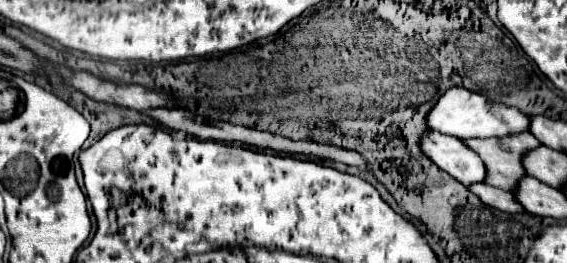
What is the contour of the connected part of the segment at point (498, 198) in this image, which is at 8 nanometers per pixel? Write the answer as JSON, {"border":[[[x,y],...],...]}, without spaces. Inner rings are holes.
{"border":[[[472,183],[472,187],[468,187],[476,197],[480,197],[482,203],[506,211],[506,213],[524,213],[524,209],[512,199],[512,195],[508,191],[500,191],[496,187],[490,187],[486,183]]]}

